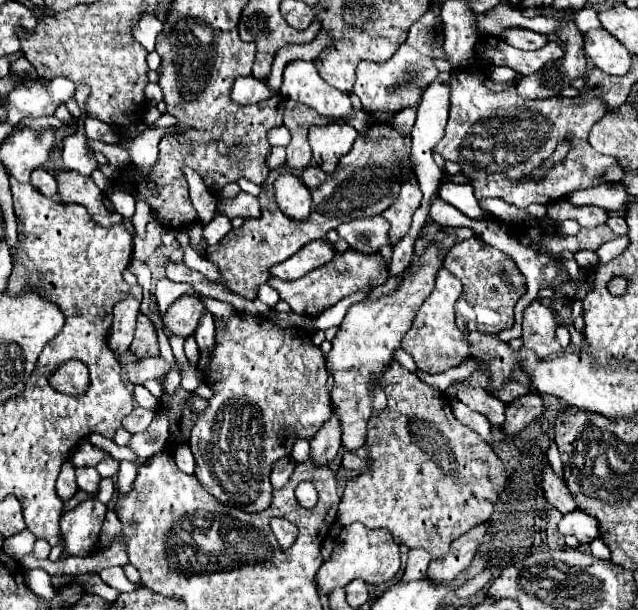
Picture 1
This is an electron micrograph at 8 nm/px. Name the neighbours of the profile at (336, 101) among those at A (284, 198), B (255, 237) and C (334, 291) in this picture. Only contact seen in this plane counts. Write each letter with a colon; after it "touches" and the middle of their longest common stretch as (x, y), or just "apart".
A: apart
B: touches (366, 127)
C: apart

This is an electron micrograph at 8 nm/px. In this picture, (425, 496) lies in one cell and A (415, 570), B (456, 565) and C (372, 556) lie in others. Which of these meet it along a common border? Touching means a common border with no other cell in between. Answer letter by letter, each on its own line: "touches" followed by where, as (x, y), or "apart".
A: touches (424, 550)
B: touches (458, 538)
C: touches (375, 528)

